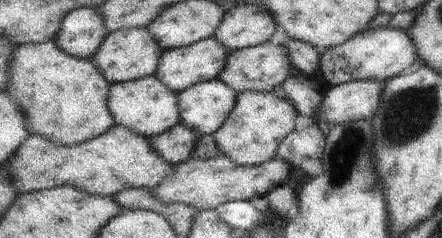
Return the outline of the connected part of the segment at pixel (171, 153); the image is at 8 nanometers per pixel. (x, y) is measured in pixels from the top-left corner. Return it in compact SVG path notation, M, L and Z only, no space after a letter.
M178 124L160 135L147 137L146 145L154 155L158 155L164 163L174 165L192 158L192 151L198 139L202 137L198 131Z

